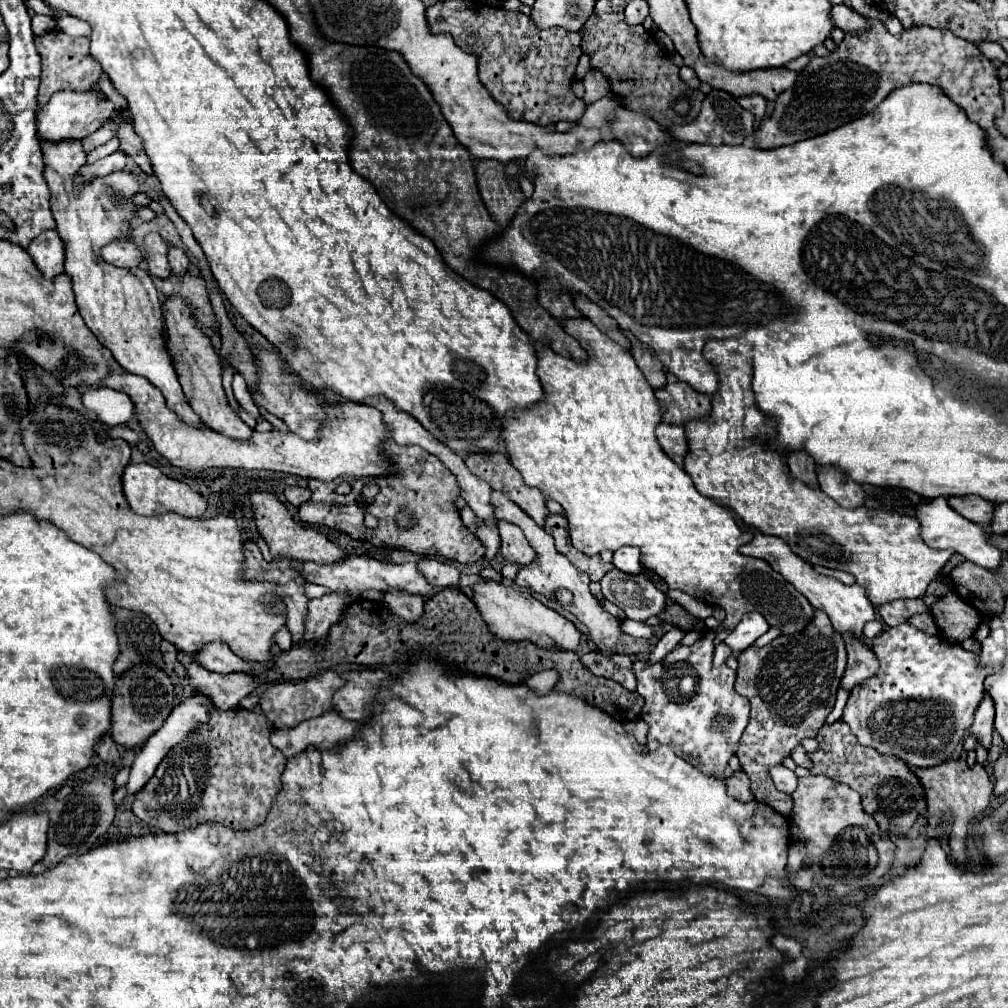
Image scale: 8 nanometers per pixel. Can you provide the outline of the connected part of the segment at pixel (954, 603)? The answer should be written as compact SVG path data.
M950 591L934 603L934 621L950 643L962 643L974 635L982 617L958 593Z

